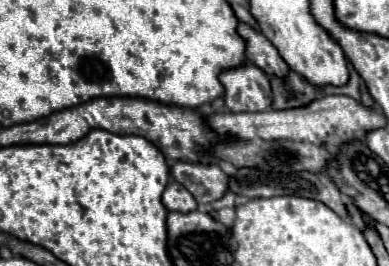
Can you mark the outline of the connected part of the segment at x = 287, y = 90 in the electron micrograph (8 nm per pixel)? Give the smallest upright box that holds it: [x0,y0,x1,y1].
[270,70,322,110]

